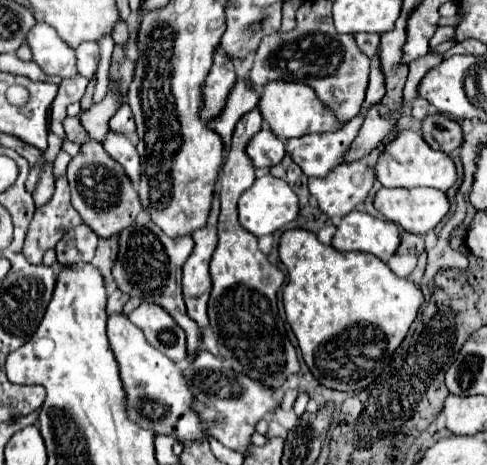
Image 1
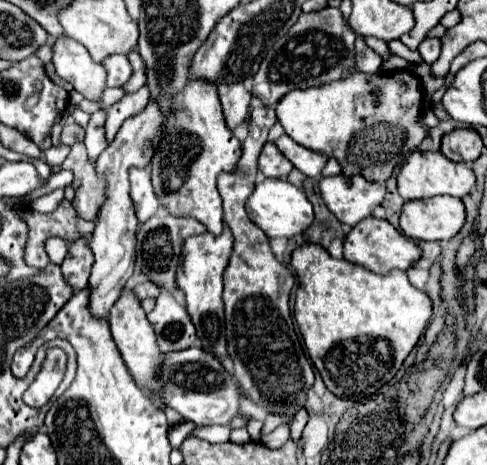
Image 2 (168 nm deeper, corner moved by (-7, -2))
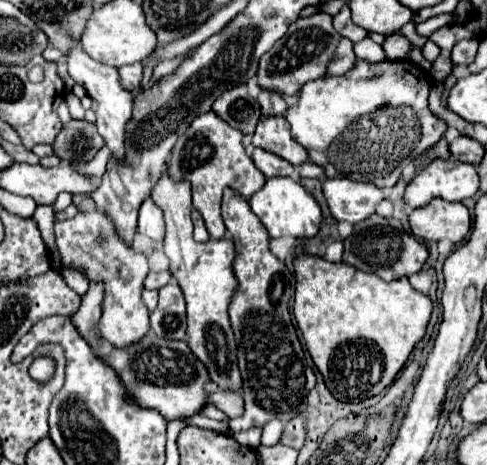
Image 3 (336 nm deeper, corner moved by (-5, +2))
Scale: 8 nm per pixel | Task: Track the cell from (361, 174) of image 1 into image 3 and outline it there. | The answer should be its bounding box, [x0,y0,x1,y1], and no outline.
[322,178,384,224]

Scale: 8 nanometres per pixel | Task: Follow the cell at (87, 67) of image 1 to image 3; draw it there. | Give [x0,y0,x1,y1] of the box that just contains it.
[118,64,142,90]

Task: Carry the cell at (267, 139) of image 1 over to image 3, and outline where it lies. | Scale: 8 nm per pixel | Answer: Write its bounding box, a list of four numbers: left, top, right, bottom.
[252,148,294,178]

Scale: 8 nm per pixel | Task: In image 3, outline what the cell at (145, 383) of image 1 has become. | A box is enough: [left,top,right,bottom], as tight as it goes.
[54,208,150,348]

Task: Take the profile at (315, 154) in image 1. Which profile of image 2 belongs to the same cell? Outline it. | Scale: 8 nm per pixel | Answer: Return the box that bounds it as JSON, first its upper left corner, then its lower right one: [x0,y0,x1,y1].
[276,136,328,178]

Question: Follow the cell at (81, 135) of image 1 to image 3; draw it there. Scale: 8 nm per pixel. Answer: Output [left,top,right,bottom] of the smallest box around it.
[52,120,104,164]

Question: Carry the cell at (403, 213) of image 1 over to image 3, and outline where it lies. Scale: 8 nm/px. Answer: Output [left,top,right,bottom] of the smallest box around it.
[410,200,470,244]

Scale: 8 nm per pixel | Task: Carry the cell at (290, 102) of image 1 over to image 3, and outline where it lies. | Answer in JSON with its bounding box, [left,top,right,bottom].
[286,60,446,186]

